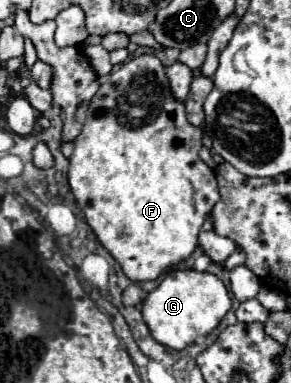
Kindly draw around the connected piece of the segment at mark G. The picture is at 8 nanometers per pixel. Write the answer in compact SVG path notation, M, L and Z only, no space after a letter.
M186 268L186 270L170 270L164 276L162 284L144 298L142 316L154 340L172 350L184 350L198 336L206 336L208 332L212 332L230 308L232 302L220 278L216 278L210 272L198 272L194 268Z

